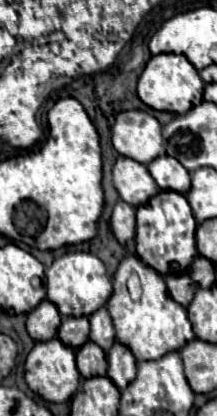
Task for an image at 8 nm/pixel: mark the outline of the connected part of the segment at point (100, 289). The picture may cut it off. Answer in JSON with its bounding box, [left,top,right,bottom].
[45,253,113,317]

